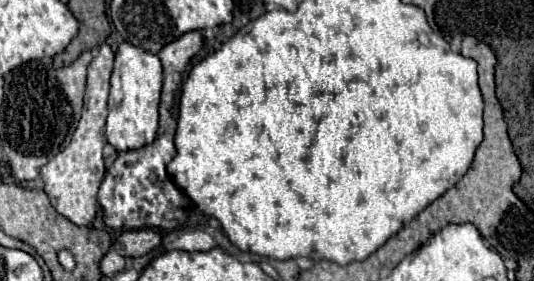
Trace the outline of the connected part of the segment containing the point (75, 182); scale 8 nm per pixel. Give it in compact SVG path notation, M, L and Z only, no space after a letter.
M102 43L98 47L96 57L88 65L88 81L86 81L86 97L84 97L84 109L82 109L82 119L78 123L78 129L70 141L70 145L60 151L52 161L48 161L40 177L44 179L44 191L50 197L52 207L70 219L74 225L88 227L98 211L98 187L104 179L107 168L105 166L102 147L106 143L104 139L104 123L106 123L106 99L108 99L108 89L110 89L110 73L112 73L112 61L114 61L114 51Z

